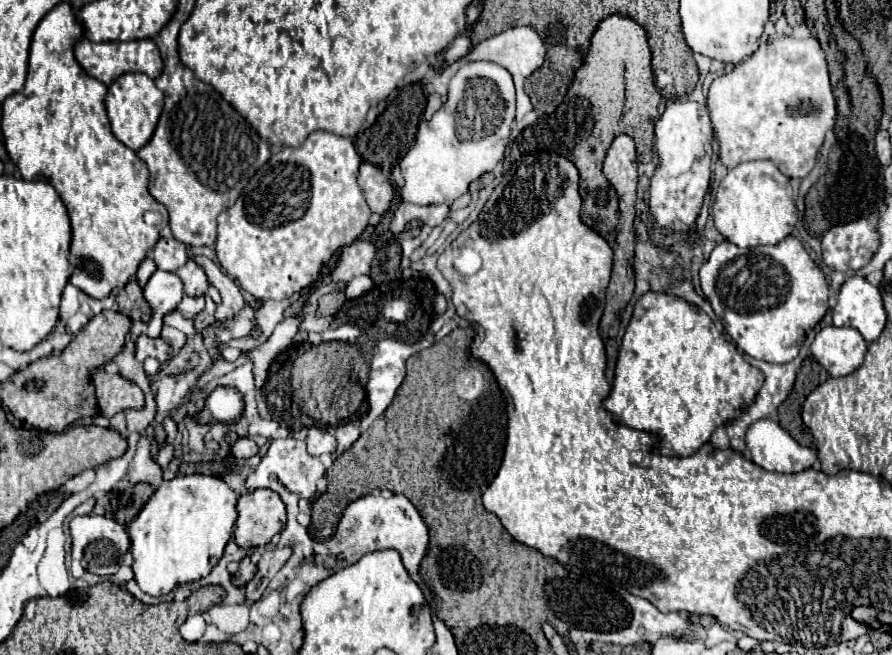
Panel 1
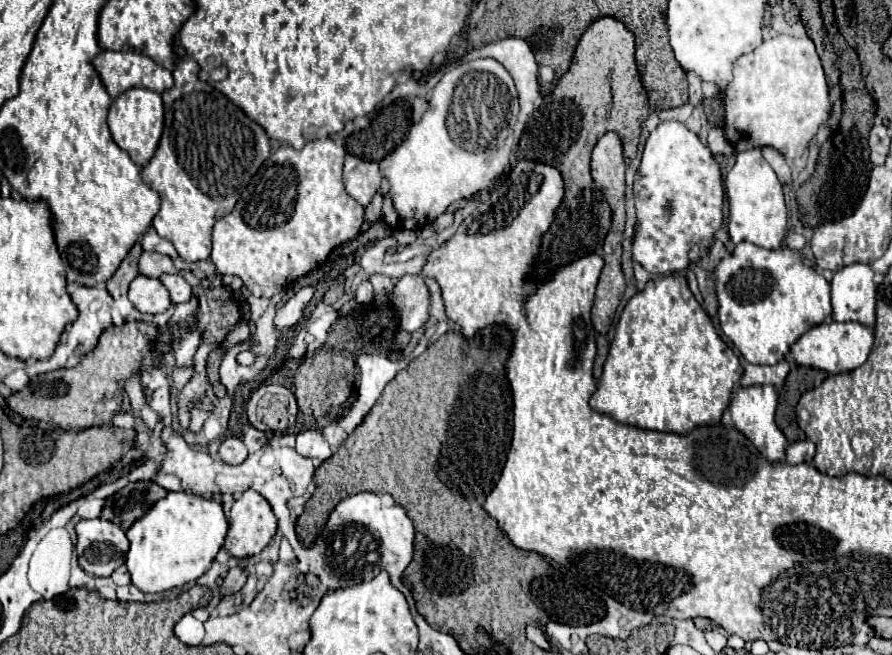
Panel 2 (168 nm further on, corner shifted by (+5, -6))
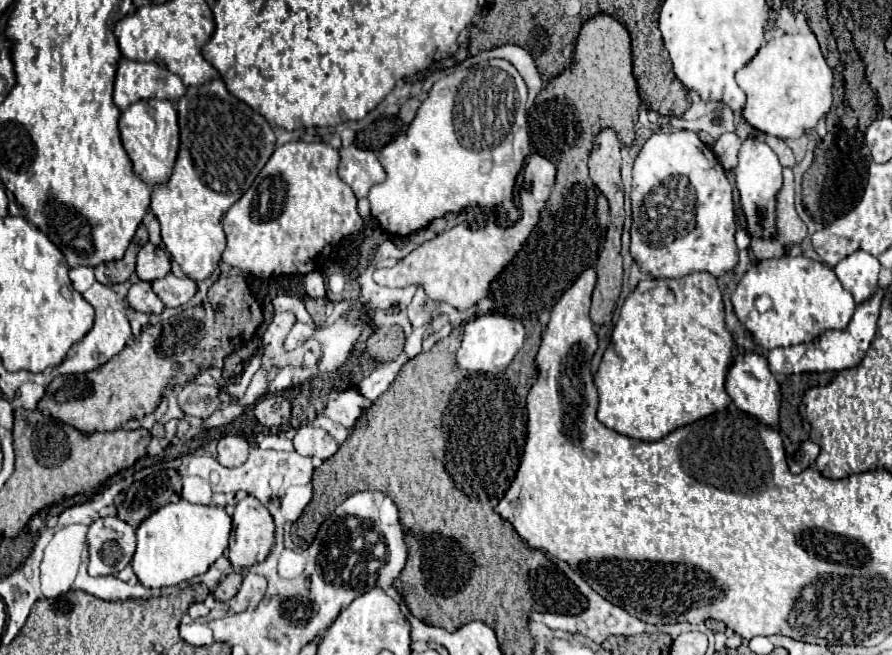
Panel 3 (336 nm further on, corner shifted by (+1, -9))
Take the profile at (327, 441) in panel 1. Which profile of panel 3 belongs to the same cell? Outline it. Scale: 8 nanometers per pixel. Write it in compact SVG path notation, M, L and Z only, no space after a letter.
M301 426L293 438L295 450L303 456L311 456L317 460L327 460L331 458L337 450L339 444L333 440L333 436L323 430L323 428L315 428L315 426Z

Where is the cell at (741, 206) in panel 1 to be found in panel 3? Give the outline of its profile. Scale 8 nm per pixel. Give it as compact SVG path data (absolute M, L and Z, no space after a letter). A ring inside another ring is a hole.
M749 136L747 140L743 140L741 150L739 150L739 166L735 168L735 180L737 180L737 190L741 194L741 206L747 218L747 230L749 234L753 232L753 236L759 236L759 238L775 236L775 204L777 204L775 196L783 184L781 170L783 168L779 164L777 154L765 142L757 140L755 136ZM753 202L757 204L757 212L759 212L757 222L751 216Z

